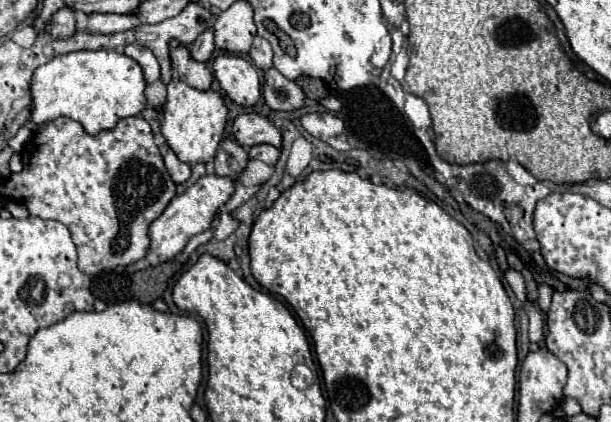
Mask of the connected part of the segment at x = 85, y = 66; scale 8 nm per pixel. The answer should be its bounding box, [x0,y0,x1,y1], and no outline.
[31,49,147,135]

